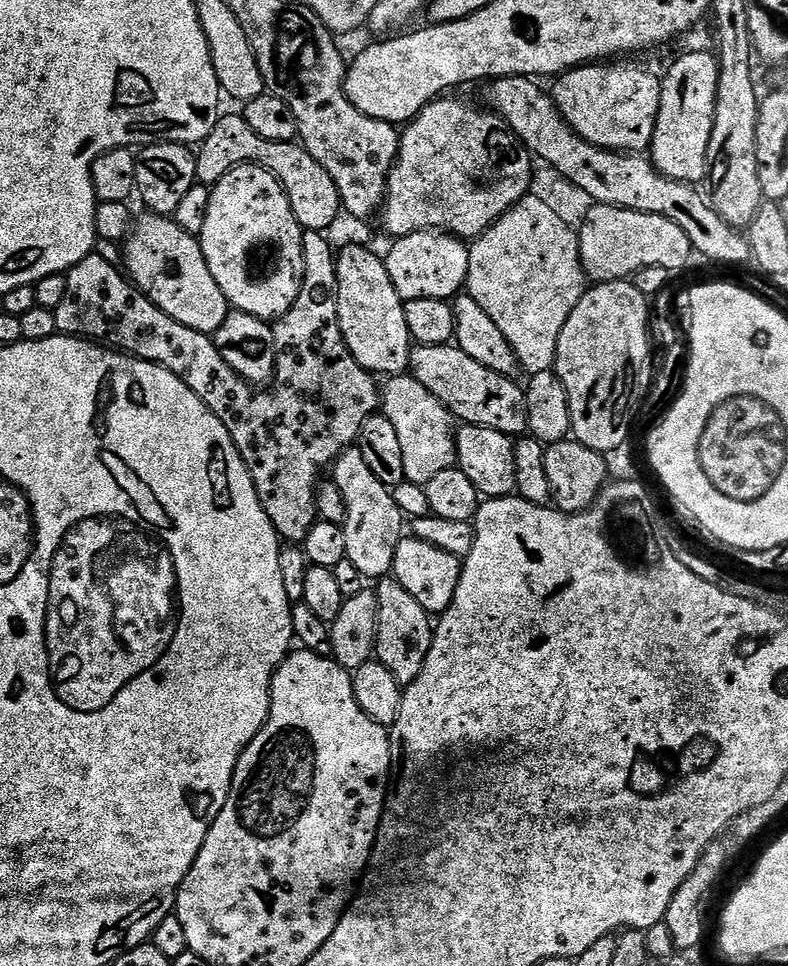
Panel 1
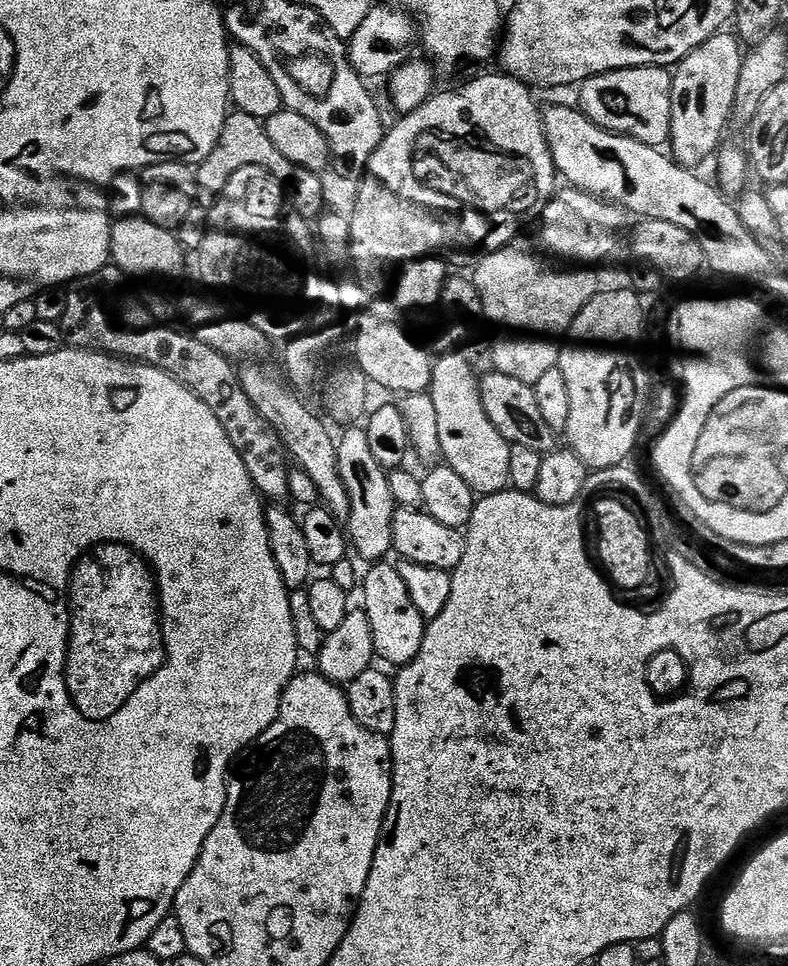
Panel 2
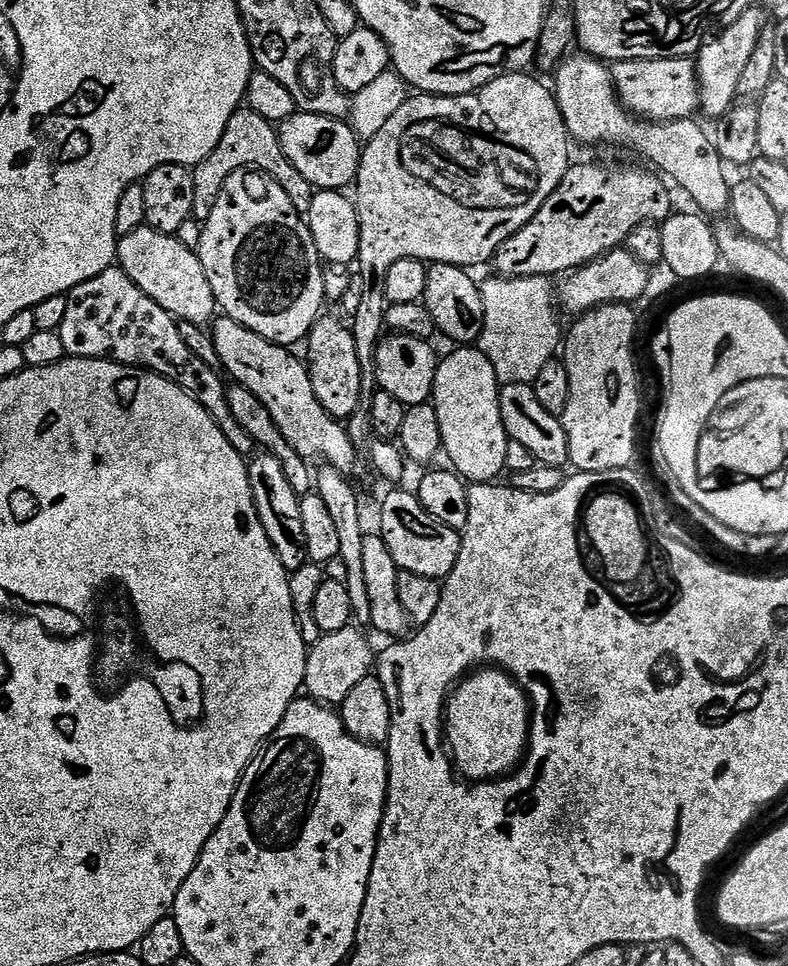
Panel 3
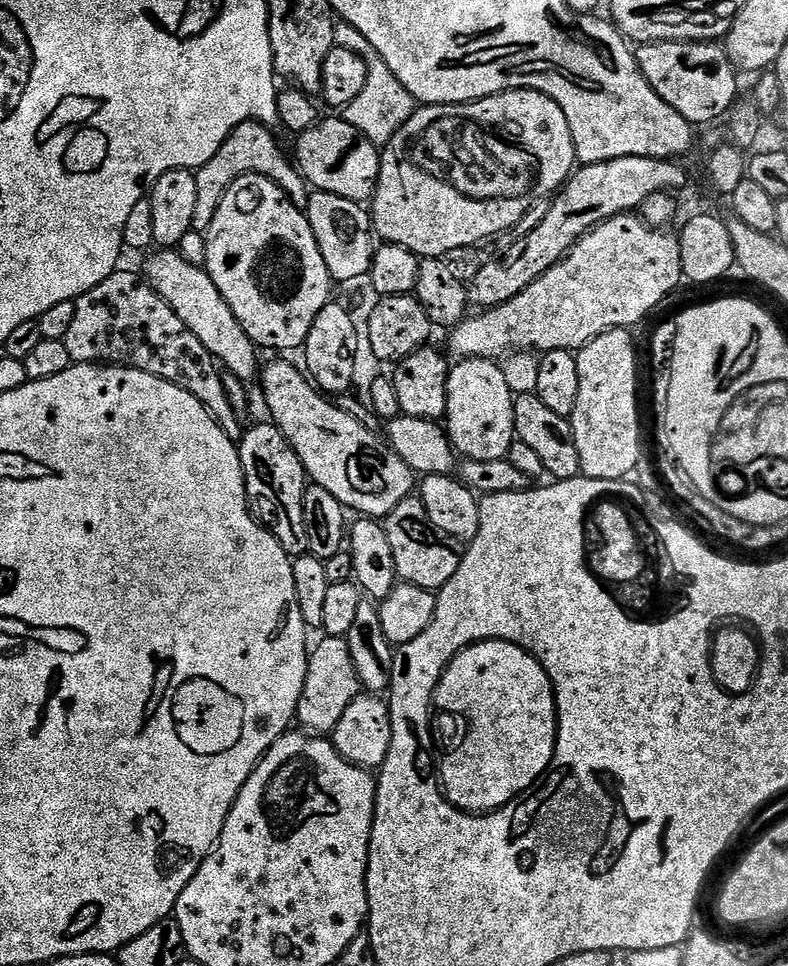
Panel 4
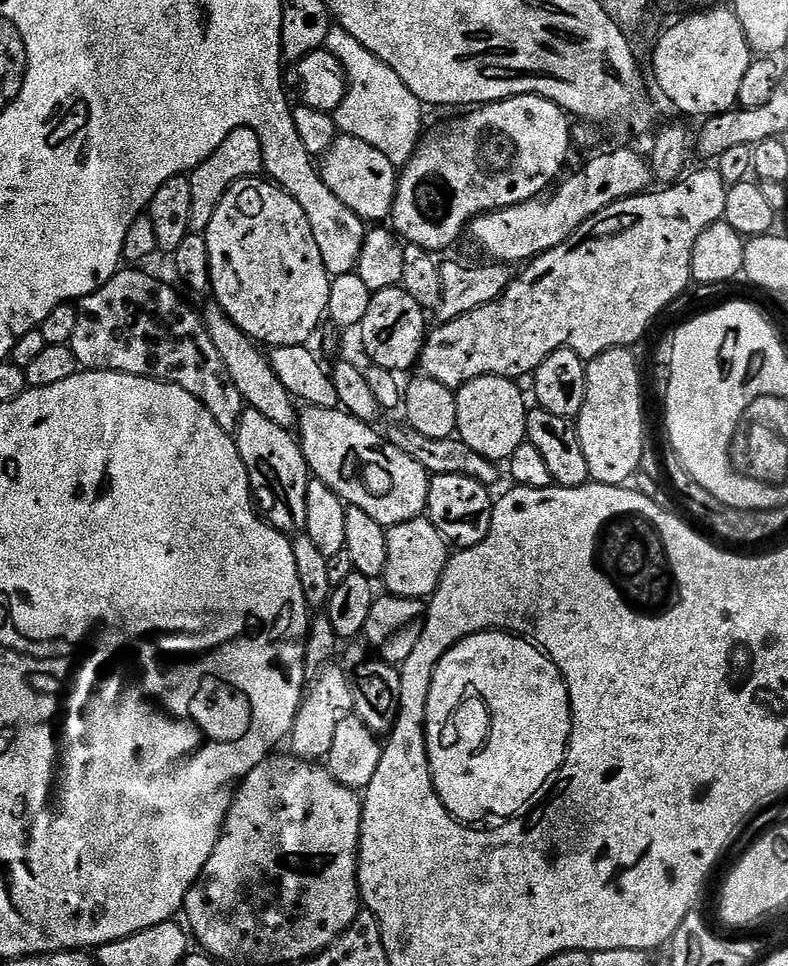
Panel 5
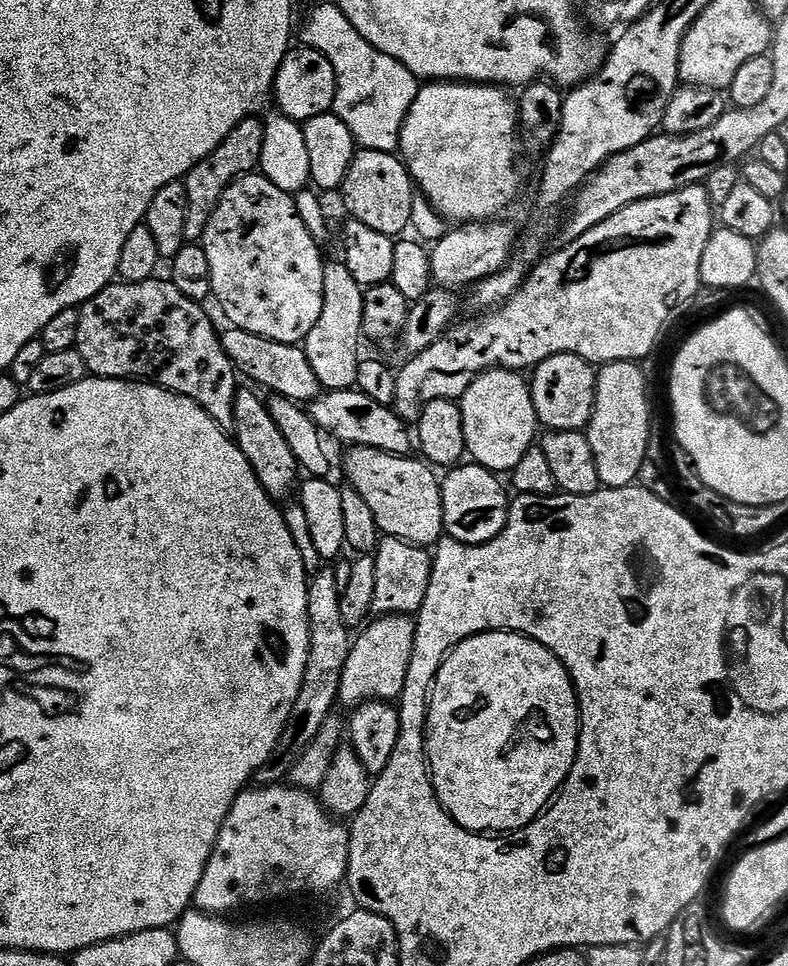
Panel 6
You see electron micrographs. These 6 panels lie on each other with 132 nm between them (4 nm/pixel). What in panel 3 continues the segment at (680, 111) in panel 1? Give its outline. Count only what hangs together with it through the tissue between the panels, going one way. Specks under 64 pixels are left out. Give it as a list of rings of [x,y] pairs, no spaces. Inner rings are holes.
[[[763,7],[747,8],[733,24],[727,25],[715,33],[702,47],[695,57],[696,74],[700,77],[700,112],[703,115],[727,116],[729,110],[737,103],[738,82],[742,73],[746,71],[746,65],[750,63],[750,57],[754,54],[754,48],[758,46],[758,38],[766,30],[764,24]]]

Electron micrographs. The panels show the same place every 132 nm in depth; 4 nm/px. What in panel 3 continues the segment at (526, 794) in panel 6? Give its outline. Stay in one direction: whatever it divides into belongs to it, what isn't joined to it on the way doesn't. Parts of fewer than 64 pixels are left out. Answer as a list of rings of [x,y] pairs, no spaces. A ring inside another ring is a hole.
[[[485,666],[455,685],[444,713],[446,748],[455,771],[465,781],[498,780],[516,771],[528,751],[532,706],[528,695],[503,668]]]

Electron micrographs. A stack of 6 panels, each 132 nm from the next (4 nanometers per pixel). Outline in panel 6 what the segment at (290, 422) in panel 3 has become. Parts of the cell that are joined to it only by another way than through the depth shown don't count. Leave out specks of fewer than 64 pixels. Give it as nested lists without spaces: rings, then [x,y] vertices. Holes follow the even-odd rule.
[[[355,446],[347,449],[348,457],[344,460],[344,472],[348,475],[347,483],[354,490],[358,490],[358,494],[362,494],[362,498],[366,502],[366,506],[370,506],[370,510],[374,510],[376,515],[376,524],[379,526],[381,533],[384,536],[393,536],[399,540],[406,541],[407,544],[419,544],[421,546],[435,546],[440,543],[442,537],[445,535],[444,531],[444,519],[442,518],[442,494],[440,493],[440,480],[438,479],[437,473],[433,471],[431,467],[423,459],[415,458],[411,455],[407,456],[396,456],[392,452],[383,452],[377,448],[357,448]]]

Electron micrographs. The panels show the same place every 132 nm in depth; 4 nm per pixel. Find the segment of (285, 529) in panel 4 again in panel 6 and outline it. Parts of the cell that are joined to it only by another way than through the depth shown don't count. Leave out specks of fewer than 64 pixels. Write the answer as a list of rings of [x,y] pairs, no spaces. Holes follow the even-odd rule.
[[[241,387],[234,402],[234,422],[235,442],[242,454],[246,454],[254,474],[260,479],[269,496],[281,498],[280,496],[286,495],[292,487],[293,491],[298,484],[298,465],[290,446],[286,446],[286,438],[282,438],[282,430],[278,430],[274,418],[268,413],[268,404],[260,401],[250,389]]]

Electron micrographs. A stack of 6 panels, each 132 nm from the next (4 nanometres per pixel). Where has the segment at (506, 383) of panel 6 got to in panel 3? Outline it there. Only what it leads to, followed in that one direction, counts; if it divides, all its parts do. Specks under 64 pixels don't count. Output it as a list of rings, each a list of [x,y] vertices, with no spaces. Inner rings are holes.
[[[460,346],[448,357],[441,359],[436,366],[434,386],[432,387],[431,403],[438,414],[438,430],[442,430],[443,455],[448,455],[451,467],[469,485],[491,484],[501,479],[506,472],[506,450],[508,435],[502,422],[500,409],[500,379],[494,374],[494,366],[490,366],[490,358],[480,352],[476,346]]]

